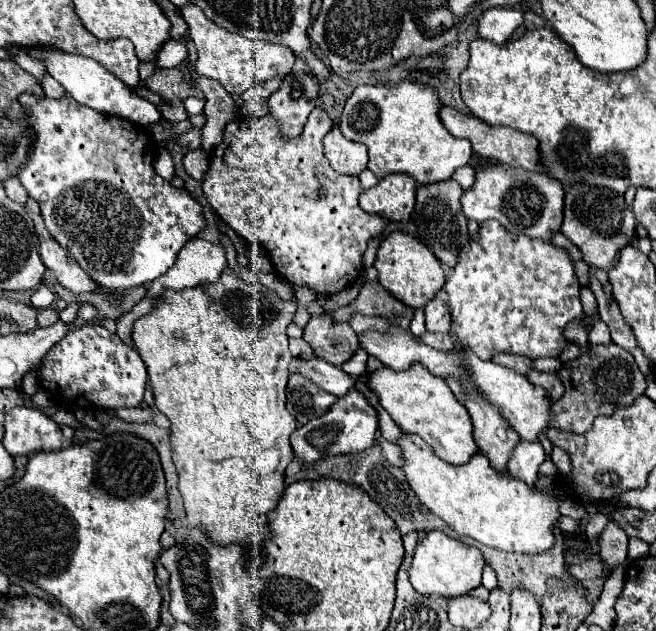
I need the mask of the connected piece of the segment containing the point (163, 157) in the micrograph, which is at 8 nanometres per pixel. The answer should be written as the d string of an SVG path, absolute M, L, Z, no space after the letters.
M166 148L160 150L158 158L154 160L154 170L156 170L156 174L162 176L164 180L172 182L172 178L174 178L174 162L172 162L172 158L170 158L170 154L168 154Z

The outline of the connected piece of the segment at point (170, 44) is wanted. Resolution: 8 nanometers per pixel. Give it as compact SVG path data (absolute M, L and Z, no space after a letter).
M178 38L178 40L168 40L164 46L162 46L162 52L156 60L156 66L162 66L162 68L176 68L182 64L182 60L188 56L188 46L186 46L186 40L184 38Z

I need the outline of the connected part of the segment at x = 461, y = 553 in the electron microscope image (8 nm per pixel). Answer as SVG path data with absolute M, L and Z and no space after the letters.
M432 530L418 542L414 550L414 562L410 568L410 584L414 586L416 592L424 596L434 596L434 594L444 598L466 596L480 586L484 564L486 562L476 546L466 546L460 540L454 540L440 530Z

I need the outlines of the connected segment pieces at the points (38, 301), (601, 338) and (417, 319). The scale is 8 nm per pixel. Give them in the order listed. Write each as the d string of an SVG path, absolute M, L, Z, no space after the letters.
M41 285L31 296L31 302L36 308L48 308L54 299L55 295L45 285Z
M598 320L592 326L592 330L590 330L590 342L592 344L608 344L610 342L610 330L608 330L608 326L602 320Z
M416 310L416 312L414 312L412 324L410 324L410 332L414 332L414 336L422 336L422 334L426 332L426 326L424 326L424 312L422 312L422 310Z

